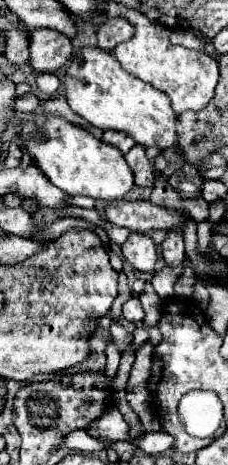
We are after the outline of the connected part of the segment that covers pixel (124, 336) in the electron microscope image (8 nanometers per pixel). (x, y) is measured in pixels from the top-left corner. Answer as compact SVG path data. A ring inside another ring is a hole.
M112 324L110 334L112 334L112 340L116 342L118 350L126 350L126 348L128 348L128 344L132 342L132 332L130 332L128 328L120 326L120 324Z

